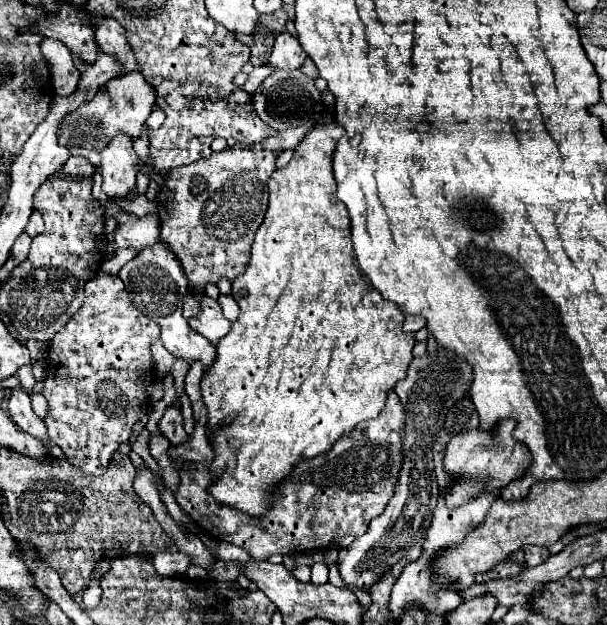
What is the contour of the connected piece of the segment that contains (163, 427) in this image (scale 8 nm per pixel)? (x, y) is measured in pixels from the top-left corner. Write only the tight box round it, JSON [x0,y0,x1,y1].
[160,405,188,445]

